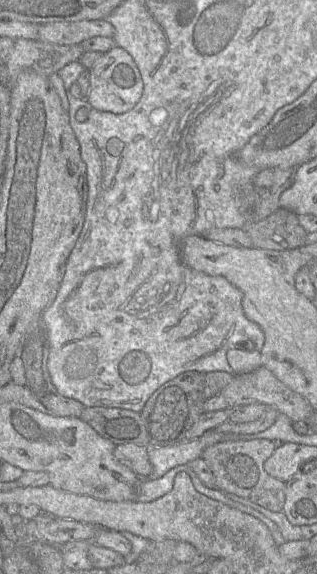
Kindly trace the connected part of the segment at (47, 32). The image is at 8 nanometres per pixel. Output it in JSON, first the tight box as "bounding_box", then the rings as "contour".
{"bounding_box":[38,19,114,45],"contour":[[[106,19],[41,23],[38,40],[59,45],[80,44],[95,37],[113,37],[114,26]]]}

